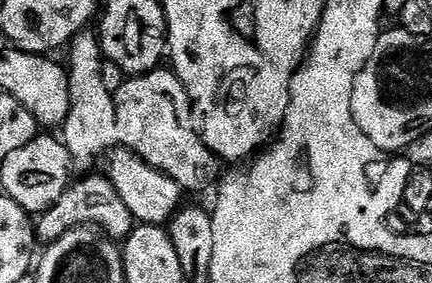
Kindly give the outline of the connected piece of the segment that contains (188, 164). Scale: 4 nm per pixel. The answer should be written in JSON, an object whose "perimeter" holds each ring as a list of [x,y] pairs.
{"perimeter":[[[165,70],[148,71],[146,75],[126,78],[121,87],[113,92],[117,137],[120,146],[128,151],[134,151],[144,163],[171,177],[183,189],[201,187],[216,173],[219,160],[216,155],[211,154],[207,145],[203,145],[203,141],[197,135],[197,129],[190,115],[189,98],[185,92],[185,86],[181,83],[181,78],[177,76],[176,70]]]}

